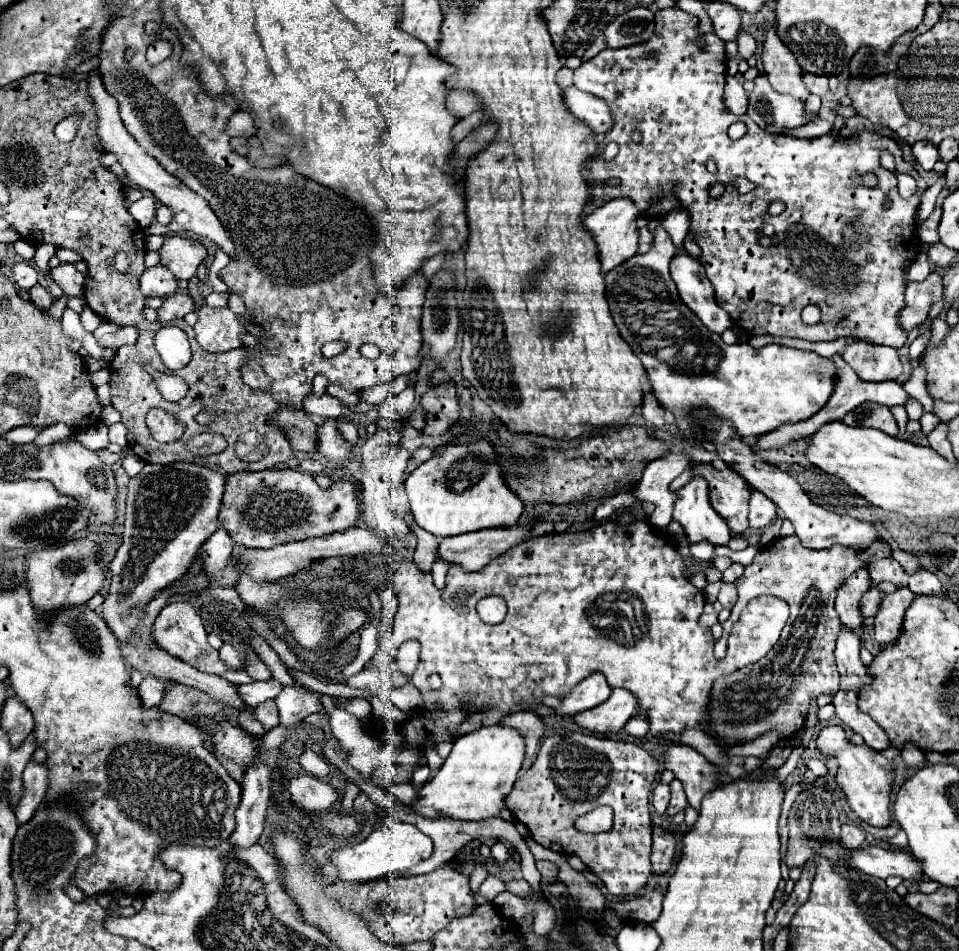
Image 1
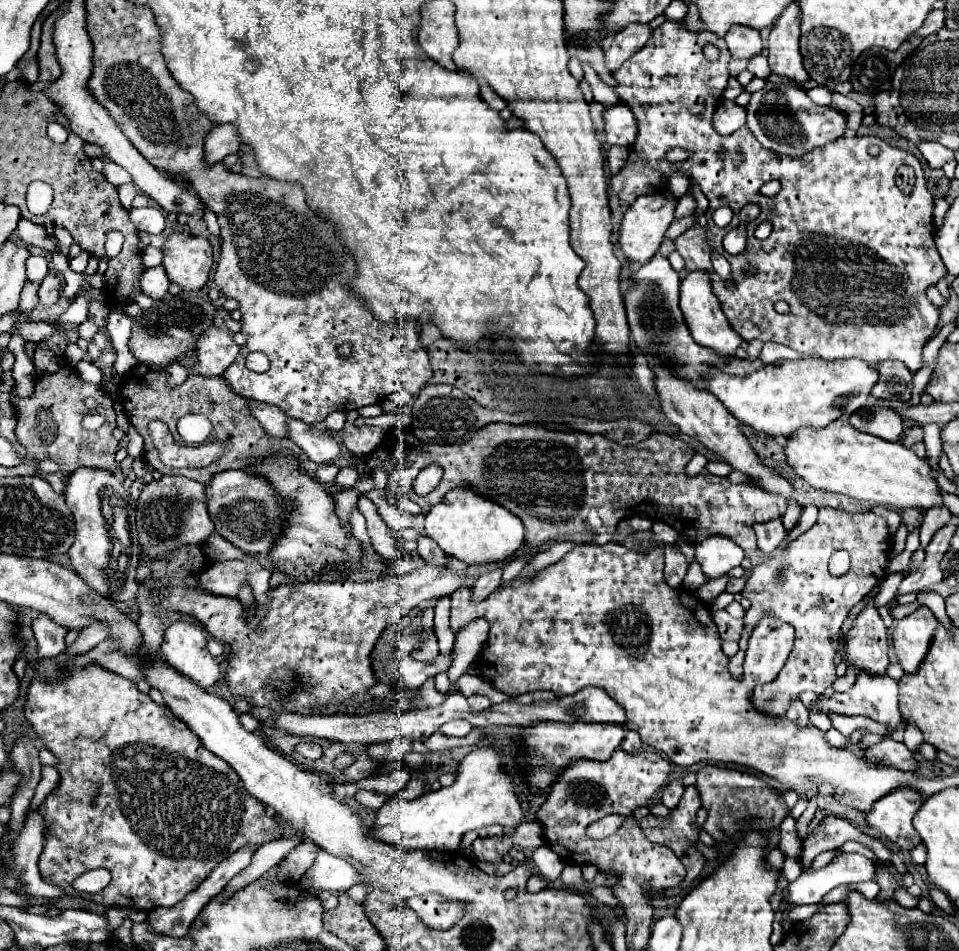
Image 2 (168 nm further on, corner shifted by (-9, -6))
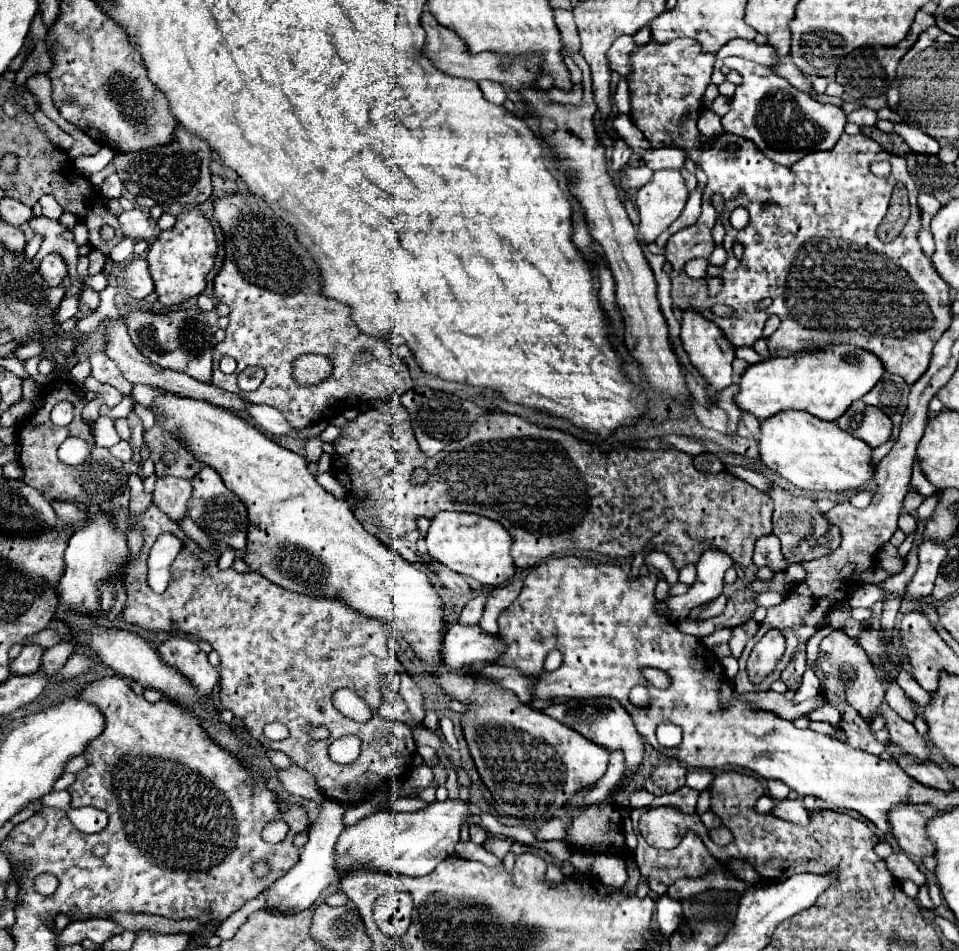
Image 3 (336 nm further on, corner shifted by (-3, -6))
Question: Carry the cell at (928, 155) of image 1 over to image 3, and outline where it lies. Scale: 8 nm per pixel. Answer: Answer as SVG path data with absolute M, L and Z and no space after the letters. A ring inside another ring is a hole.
M877 120L877 128L883 130L883 132L895 132L895 134L899 134L909 144L909 148L913 152L917 152L917 154L931 156L931 154L939 152L939 142L935 138L927 136L925 132L921 132L915 126L895 124L895 122L889 122L889 120Z

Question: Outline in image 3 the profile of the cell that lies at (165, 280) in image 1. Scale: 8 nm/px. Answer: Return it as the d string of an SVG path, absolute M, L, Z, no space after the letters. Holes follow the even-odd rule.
M135 258L133 262L129 262L123 270L123 280L129 296L133 296L135 300L143 300L155 290L153 278L149 274L149 264L145 258Z

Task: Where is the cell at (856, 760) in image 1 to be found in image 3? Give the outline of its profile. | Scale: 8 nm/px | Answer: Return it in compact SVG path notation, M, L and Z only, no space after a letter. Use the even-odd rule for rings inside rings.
M895 804L889 810L889 826L899 848L911 858L923 858L935 852L931 840L923 832L923 824L935 816L933 804Z

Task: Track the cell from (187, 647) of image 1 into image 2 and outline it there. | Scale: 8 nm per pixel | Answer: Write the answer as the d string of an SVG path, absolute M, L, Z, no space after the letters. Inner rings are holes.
M179 620L167 628L161 652L167 662L197 682L211 688L221 678L221 668L207 652L207 634L199 624Z

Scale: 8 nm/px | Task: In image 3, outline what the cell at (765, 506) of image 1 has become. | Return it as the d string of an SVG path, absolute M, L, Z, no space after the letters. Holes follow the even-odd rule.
M773 534L761 536L761 538L755 542L753 562L755 562L757 566L771 566L773 570L781 570L781 568L785 568L779 538L773 536Z

